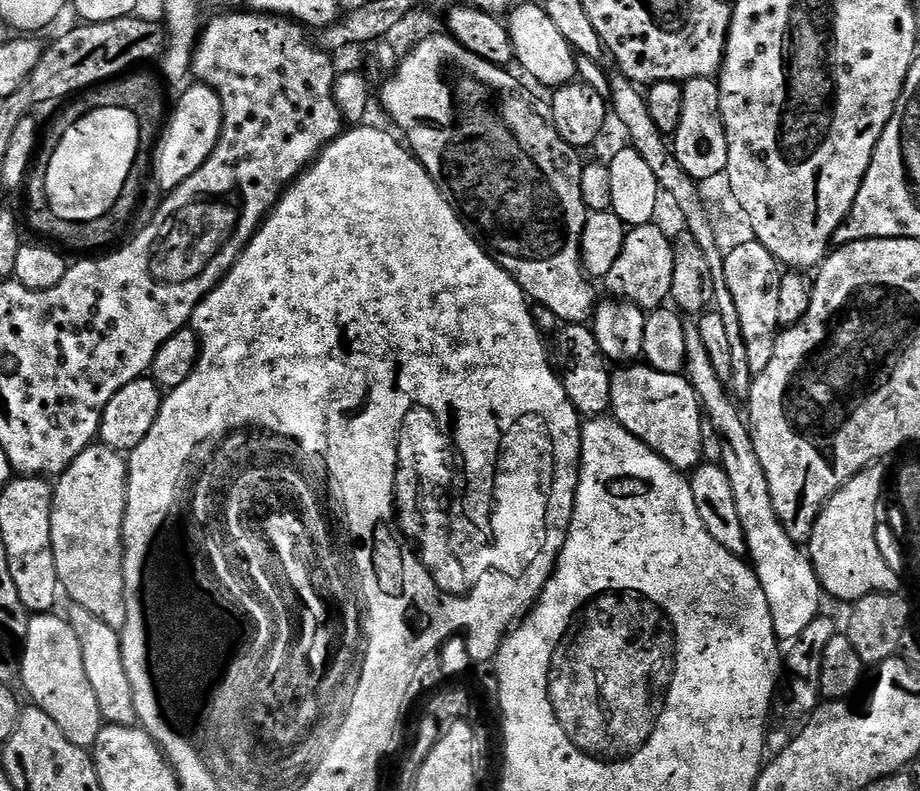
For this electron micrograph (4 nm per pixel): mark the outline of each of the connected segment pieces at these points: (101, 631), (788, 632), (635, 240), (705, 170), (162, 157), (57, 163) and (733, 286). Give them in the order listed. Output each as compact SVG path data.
M72 604L66 612L68 625L78 634L78 646L82 646L82 662L86 665L86 678L90 678L90 687L98 694L98 710L105 725L117 724L131 728L137 723L134 710L134 697L131 694L129 679L123 666L121 633L110 627L102 618L90 614L81 604Z
M685 323L684 329L684 372L696 392L696 397L700 399L701 409L712 428L721 436L721 463L730 478L730 486L734 486L734 502L738 502L738 518L742 518L742 526L746 530L750 563L770 602L772 615L776 618L776 638L781 642L795 642L815 619L822 616L820 579L807 551L794 543L790 534L786 534L778 514L774 514L774 502L770 502L770 486L766 482L762 462L758 462L758 454L754 450L749 421L742 415L741 405L733 399L729 385L718 374L718 370L714 370L714 362L706 350L706 342L702 342L699 323Z
M656 222L633 227L627 233L621 256L610 272L603 276L602 284L609 288L613 297L637 304L645 310L655 310L672 295L674 282L673 241L659 228Z
M703 76L683 85L682 122L674 137L674 153L686 174L695 181L728 171L728 134L720 115L720 86L715 79Z
M192 82L180 93L182 93L180 101L177 102L173 112L171 109L160 138L156 142L156 155L151 167L154 180L156 176L157 182L160 183L161 193L164 194L182 186L182 182L186 182L190 174L194 174L208 161L210 154L218 146L224 125L222 102L210 86Z
M103 108L74 122L74 126L66 130L62 142L54 150L54 158L50 158L50 170L46 170L46 194L52 212L58 214L58 218L79 224L105 219L118 202L139 153L140 119L130 110Z
M757 239L730 250L724 260L726 282L738 308L747 357L753 373L759 374L766 370L766 366L770 366L770 360L774 358L776 338L782 328L778 316L778 294L782 291L782 265Z

